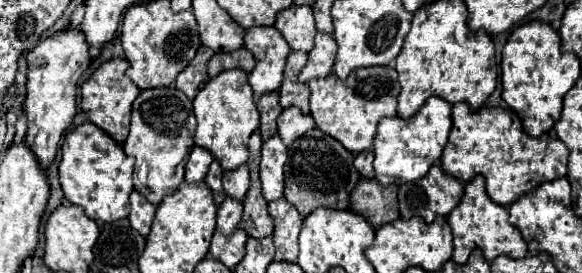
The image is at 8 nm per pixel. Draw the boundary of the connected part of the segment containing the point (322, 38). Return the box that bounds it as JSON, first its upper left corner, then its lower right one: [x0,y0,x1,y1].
[299,32,337,82]

